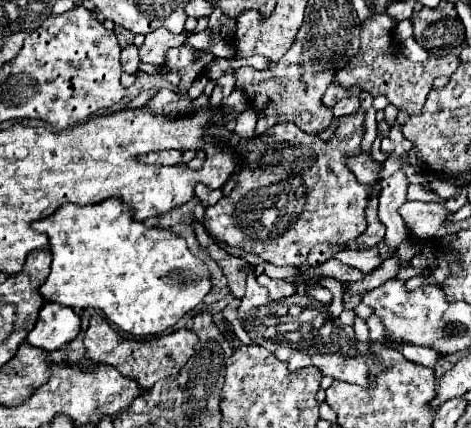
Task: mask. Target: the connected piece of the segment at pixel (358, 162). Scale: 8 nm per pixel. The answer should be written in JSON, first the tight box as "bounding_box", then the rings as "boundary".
{"bounding_box":[346,153,382,185],"boundary":[[[360,153],[358,157],[350,157],[350,161],[346,163],[348,169],[358,177],[360,183],[364,185],[376,185],[382,177],[380,177],[380,169],[382,165],[376,163],[370,155]]]}

